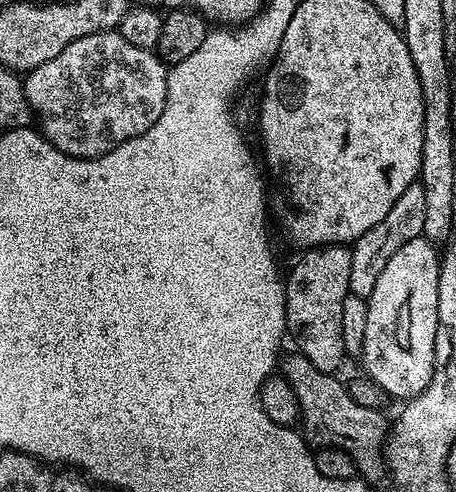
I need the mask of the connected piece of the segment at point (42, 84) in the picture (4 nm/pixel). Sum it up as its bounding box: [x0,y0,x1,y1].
[25,30,167,158]

